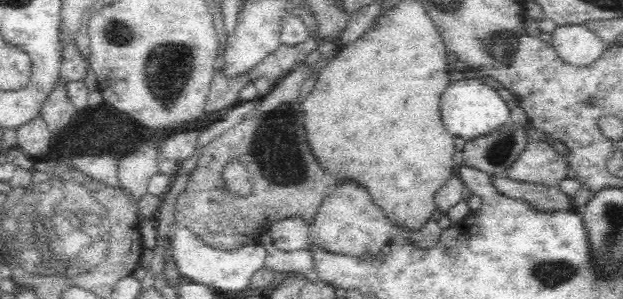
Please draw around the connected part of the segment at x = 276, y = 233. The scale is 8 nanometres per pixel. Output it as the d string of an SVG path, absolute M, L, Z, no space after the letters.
M285 220L277 222L275 226L269 228L269 242L275 250L279 252L295 252L295 250L305 250L309 238L309 228L303 224L303 220Z

